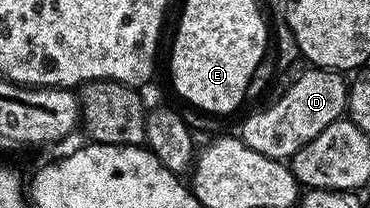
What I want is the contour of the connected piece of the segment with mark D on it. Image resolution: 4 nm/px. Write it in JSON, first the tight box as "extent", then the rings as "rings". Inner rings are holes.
{"extent":[237,69,349,160],"rings":[[[304,69],[303,74],[293,85],[286,87],[283,95],[272,106],[251,114],[237,130],[238,137],[253,152],[261,152],[261,156],[269,156],[280,160],[290,160],[295,153],[309,140],[313,140],[329,124],[340,121],[347,108],[347,88],[349,82],[340,71]]]}

